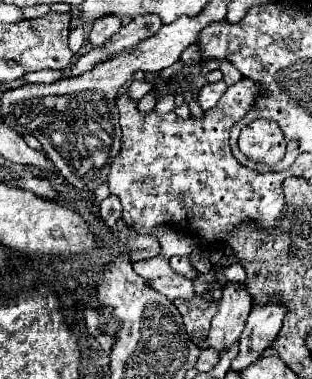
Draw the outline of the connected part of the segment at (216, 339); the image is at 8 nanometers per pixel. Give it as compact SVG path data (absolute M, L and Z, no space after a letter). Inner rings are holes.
M229 283L223 287L223 297L219 301L219 311L211 321L209 337L199 345L199 349L213 347L217 353L227 351L231 345L239 343L245 321L251 313L251 297L245 287Z

